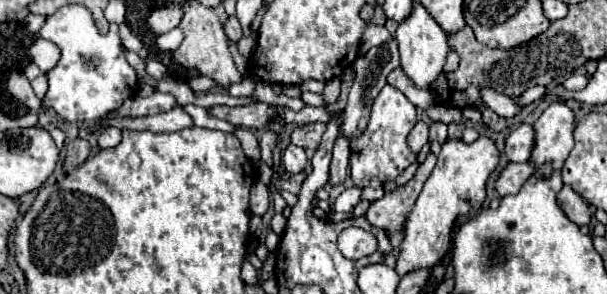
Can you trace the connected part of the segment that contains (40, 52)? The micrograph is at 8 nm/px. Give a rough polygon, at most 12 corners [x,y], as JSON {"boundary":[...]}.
{"boundary":[[41,39],[31,45],[31,59],[43,73],[59,61],[59,47]]}

